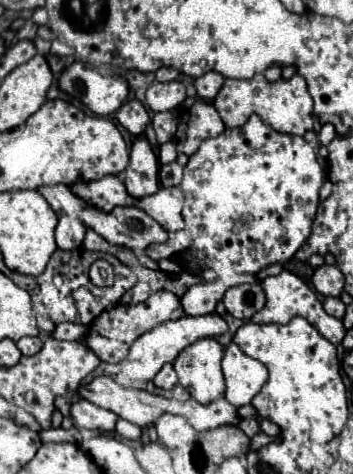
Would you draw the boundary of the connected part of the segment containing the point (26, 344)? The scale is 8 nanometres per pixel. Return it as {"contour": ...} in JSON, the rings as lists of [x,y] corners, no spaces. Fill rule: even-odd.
{"contour":[[[26,336],[26,338],[20,338],[20,340],[16,342],[16,346],[20,348],[20,352],[22,352],[24,356],[34,356],[34,354],[38,354],[40,348],[42,348],[42,338],[40,338],[40,336]]]}

